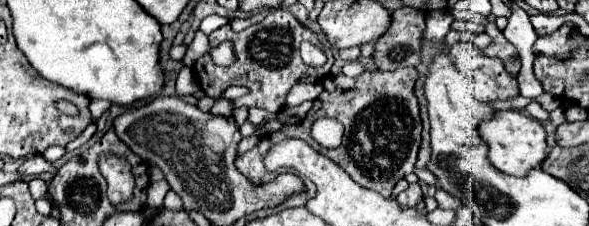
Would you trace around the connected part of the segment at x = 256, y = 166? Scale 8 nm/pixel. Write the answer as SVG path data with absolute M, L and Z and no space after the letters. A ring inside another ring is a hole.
M263 137L253 149L236 158L235 165L237 169L243 175L247 175L253 183L265 184L271 182L277 177L278 172L269 172L263 165L263 155L269 149L271 149L271 145L265 145L265 137Z

